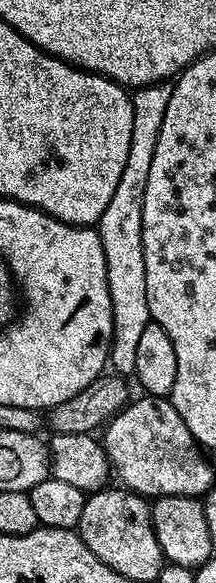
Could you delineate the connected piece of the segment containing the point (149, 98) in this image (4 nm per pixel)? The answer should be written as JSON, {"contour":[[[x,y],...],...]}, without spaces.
{"contour":[[[159,82],[132,92],[133,128],[130,136],[129,159],[125,159],[125,171],[113,191],[113,199],[97,223],[101,247],[105,247],[107,282],[113,303],[113,335],[109,365],[116,374],[134,374],[137,367],[137,343],[151,322],[149,299],[145,299],[145,251],[141,231],[141,215],[145,207],[145,187],[149,183],[149,167],[153,167],[153,151],[156,150],[165,110],[172,95],[170,82]]]}

